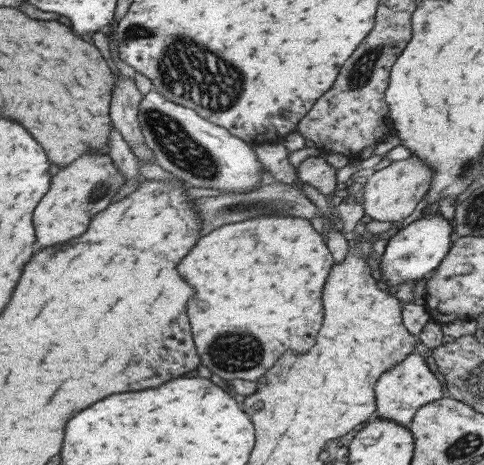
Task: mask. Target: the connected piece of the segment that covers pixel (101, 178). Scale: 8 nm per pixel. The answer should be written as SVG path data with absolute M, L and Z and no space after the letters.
M86 153L70 163L66 169L58 171L58 175L52 177L50 191L42 197L34 211L34 227L38 237L36 249L60 245L70 241L72 237L82 235L88 229L90 217L108 207L122 183L124 177L118 173L114 161L108 155L100 153Z

